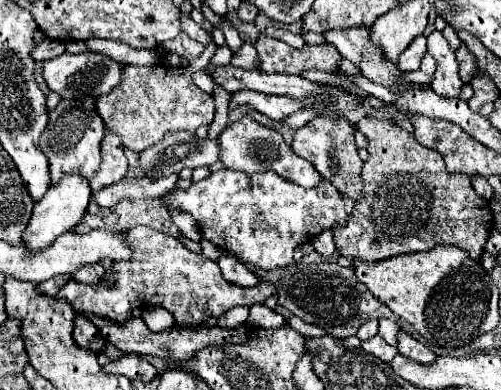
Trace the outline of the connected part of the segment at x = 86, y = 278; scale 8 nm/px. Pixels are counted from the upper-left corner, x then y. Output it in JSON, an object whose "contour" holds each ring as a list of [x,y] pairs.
{"contour":[[[98,264],[98,266],[80,268],[72,278],[76,278],[82,284],[98,284],[102,280],[102,274],[104,274],[104,268]]]}

